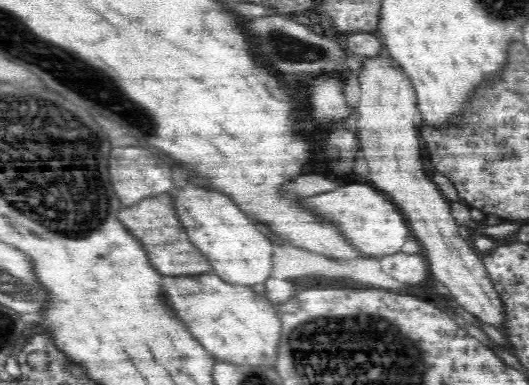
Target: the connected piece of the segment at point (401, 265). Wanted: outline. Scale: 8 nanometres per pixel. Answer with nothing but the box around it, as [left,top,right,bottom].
[378,251,430,285]

